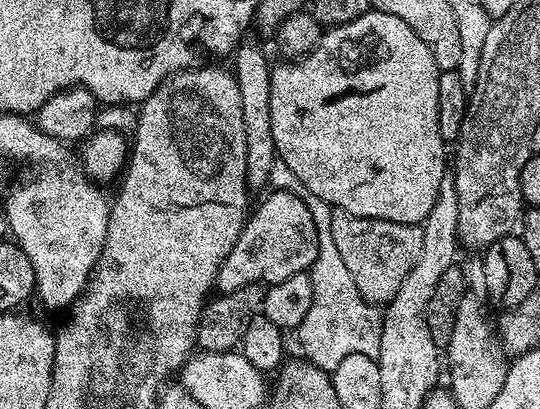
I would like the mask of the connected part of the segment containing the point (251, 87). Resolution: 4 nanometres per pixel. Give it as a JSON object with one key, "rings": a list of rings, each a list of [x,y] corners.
{"rings":[[[241,42],[234,52],[234,74],[242,93],[242,119],[246,121],[246,177],[249,188],[269,186],[270,169],[278,161],[274,137],[270,129],[270,62],[256,43]]]}

